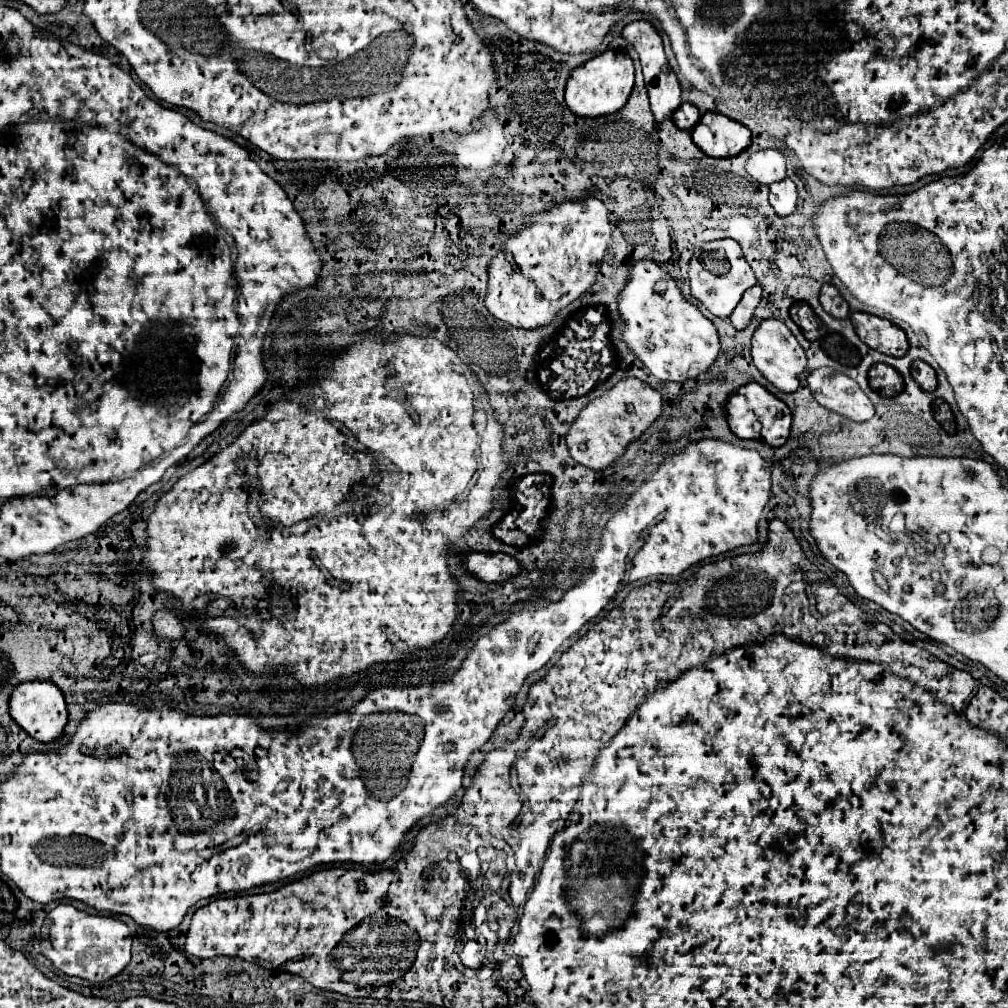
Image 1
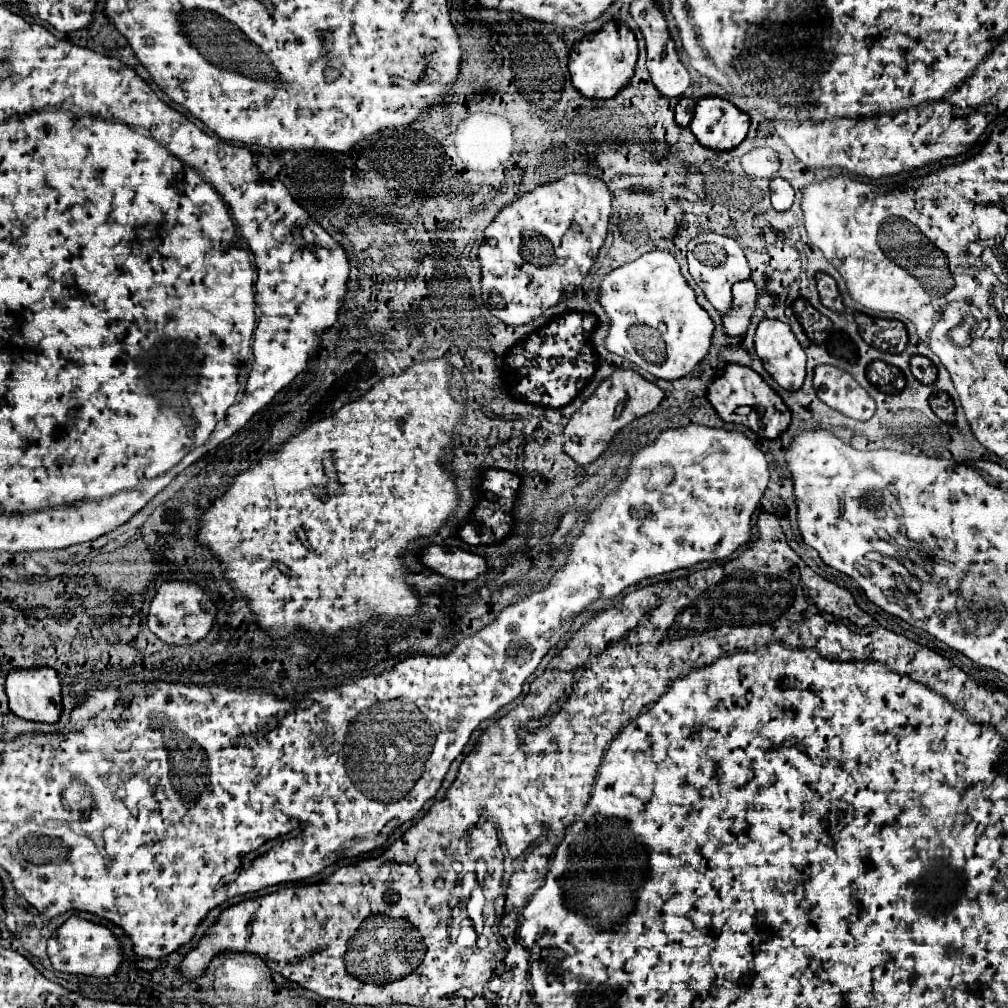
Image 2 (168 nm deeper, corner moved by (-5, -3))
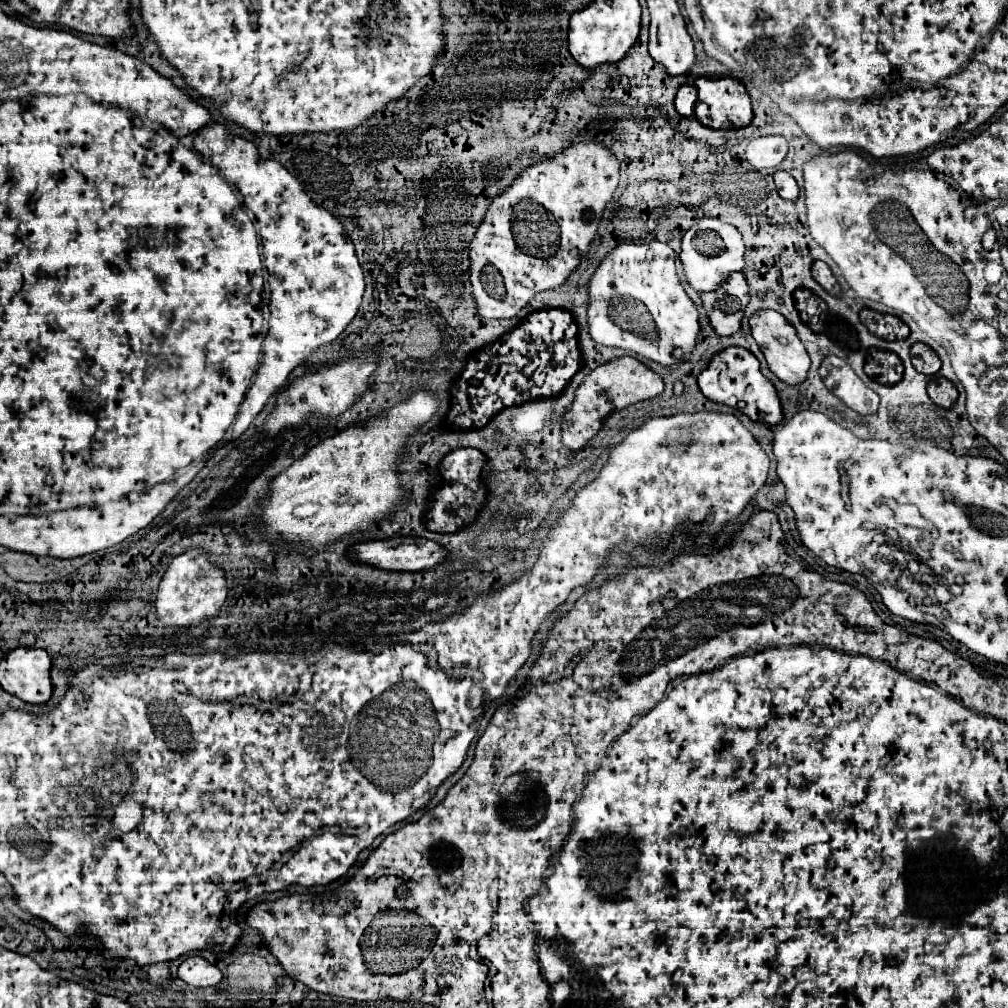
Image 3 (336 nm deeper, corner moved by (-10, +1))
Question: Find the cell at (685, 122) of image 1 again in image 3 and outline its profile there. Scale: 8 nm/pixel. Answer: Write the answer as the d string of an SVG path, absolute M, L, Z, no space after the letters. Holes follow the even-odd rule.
M683 84L679 90L677 90L677 96L675 96L675 108L681 116L693 116L693 110L695 110L695 102L697 102L697 90L693 84Z

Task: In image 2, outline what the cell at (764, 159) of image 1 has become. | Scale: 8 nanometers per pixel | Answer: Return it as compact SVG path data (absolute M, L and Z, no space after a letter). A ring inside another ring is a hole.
M756 148L742 156L742 168L750 176L774 178L778 174L780 160L772 148Z

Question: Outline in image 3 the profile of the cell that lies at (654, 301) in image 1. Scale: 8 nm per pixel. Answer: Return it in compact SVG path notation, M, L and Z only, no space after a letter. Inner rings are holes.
M619 244L615 246L597 266L595 274L589 280L589 306L587 306L587 324L589 336L603 346L617 346L637 356L649 358L663 366L673 366L673 350L681 348L683 358L687 360L691 350L697 344L699 336L699 312L691 298L685 294L677 270L675 270L675 252L667 244Z

